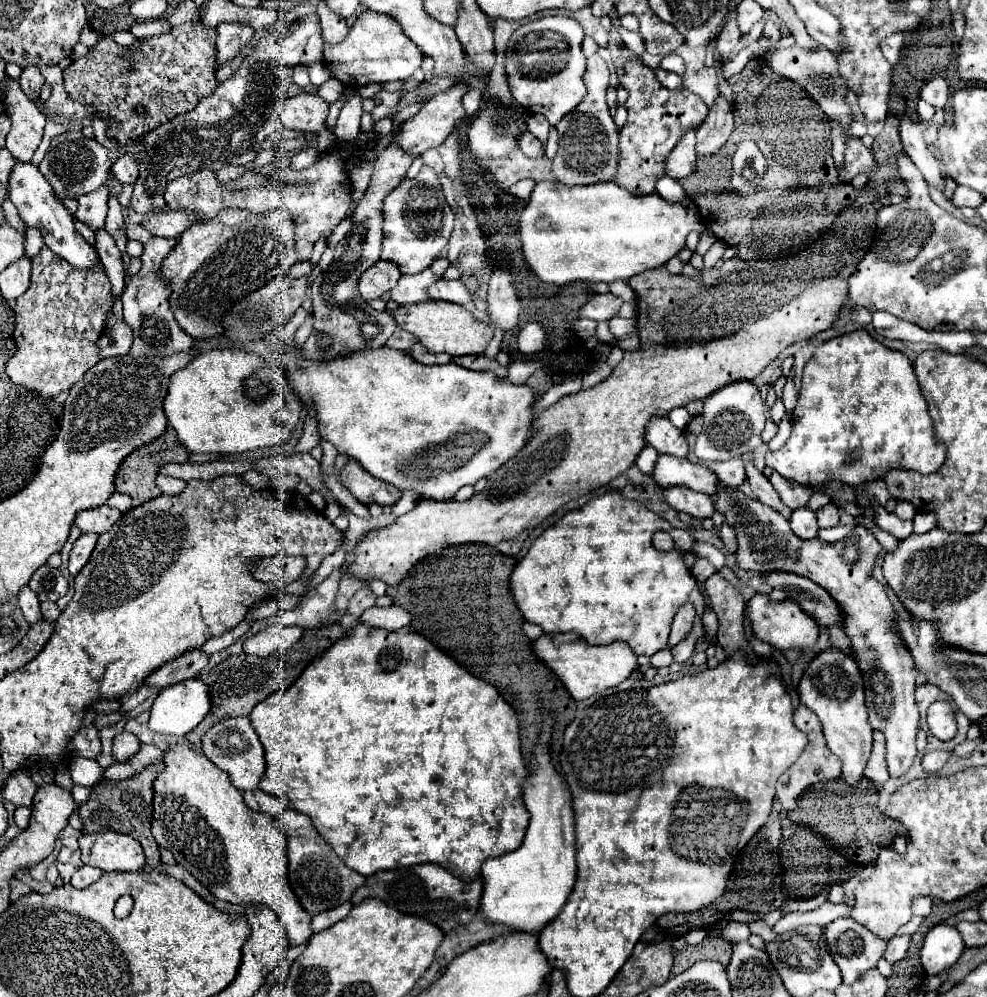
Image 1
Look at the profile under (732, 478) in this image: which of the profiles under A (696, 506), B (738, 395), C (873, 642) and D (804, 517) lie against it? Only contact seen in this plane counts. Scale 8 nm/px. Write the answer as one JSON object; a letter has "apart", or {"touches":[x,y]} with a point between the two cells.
{"A":"apart","B":{"touches":[724,460]},"C":{"touches":[729,486]},"D":"apart"}

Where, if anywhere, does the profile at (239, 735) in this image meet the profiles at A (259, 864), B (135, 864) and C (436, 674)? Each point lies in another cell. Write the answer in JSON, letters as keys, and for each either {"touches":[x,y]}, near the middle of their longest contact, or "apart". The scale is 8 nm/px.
{"A":{"touches":[222,770]},"B":"apart","C":{"touches":[263,750]}}

